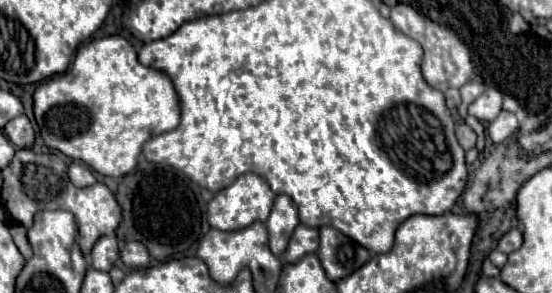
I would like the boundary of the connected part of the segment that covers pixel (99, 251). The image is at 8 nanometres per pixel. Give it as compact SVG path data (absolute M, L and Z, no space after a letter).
M104 237L96 241L96 247L92 249L92 267L100 269L100 271L110 271L110 267L116 263L118 259L118 243L116 237Z

